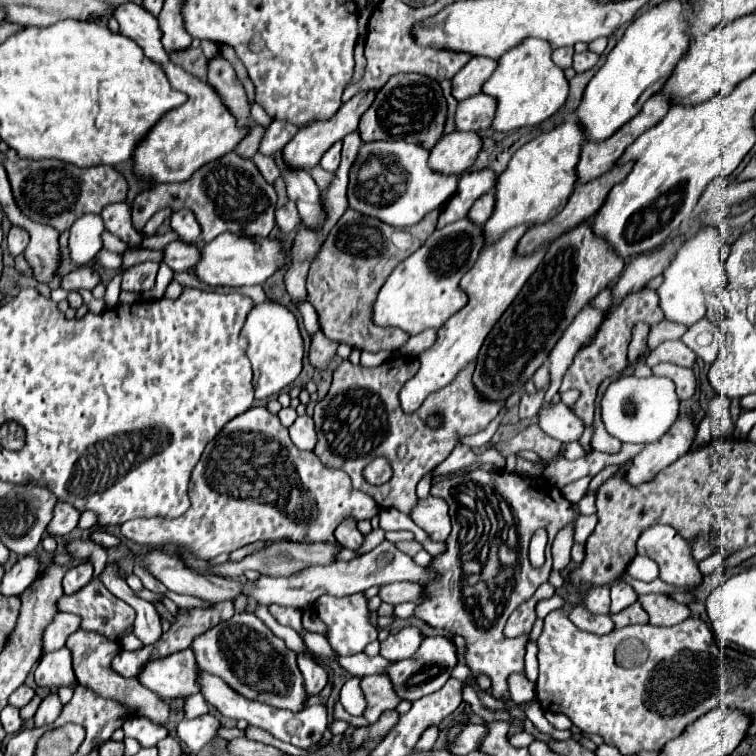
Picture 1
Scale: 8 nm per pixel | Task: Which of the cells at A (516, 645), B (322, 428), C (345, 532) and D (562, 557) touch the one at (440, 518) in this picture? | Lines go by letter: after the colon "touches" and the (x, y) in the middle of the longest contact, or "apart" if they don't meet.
A: touches (447, 512)
B: touches (414, 507)
C: apart
D: apart

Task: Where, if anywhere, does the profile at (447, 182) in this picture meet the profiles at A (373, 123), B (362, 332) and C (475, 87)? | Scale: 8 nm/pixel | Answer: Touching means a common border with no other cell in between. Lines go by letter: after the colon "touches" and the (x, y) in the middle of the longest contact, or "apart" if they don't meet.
A: touches (399, 141)
B: touches (371, 216)
C: apart

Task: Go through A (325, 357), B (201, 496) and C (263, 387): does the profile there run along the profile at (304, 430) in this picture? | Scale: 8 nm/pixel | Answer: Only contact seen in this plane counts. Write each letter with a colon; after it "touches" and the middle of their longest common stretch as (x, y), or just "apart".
A: apart
B: touches (294, 442)
C: apart

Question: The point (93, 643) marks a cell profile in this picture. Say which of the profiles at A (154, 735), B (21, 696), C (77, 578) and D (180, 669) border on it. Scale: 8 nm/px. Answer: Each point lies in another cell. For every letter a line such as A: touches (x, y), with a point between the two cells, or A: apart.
A: touches (147, 719)
B: apart
C: apart
D: touches (150, 689)

